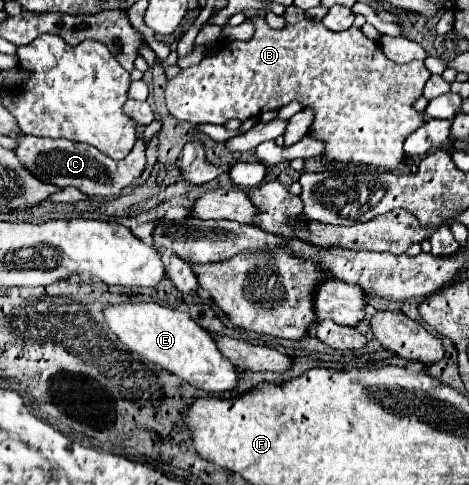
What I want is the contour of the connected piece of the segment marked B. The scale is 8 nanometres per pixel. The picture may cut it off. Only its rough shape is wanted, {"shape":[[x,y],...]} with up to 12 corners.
{"shape":[[251,18],[181,68],[167,110],[315,110],[335,162],[395,170],[431,72],[359,28]]}

